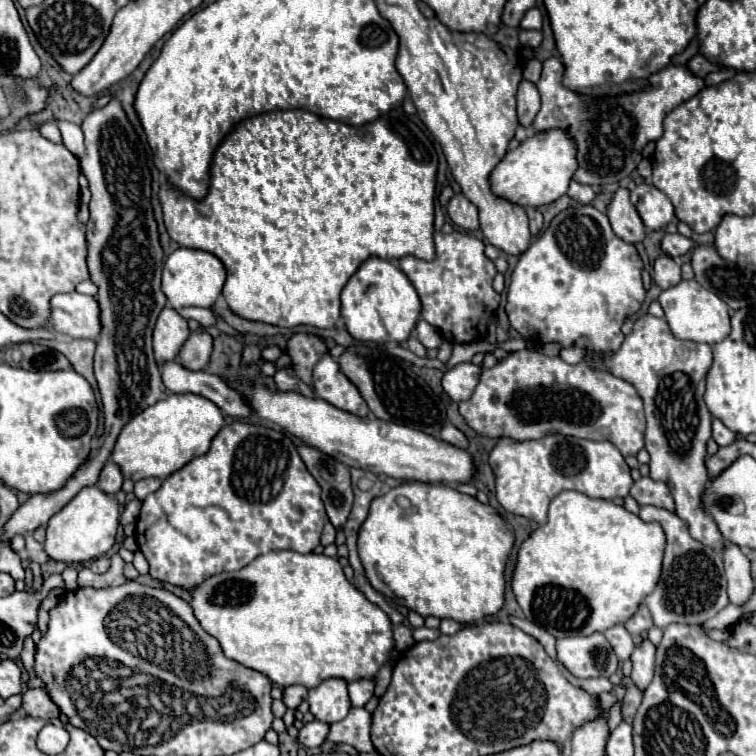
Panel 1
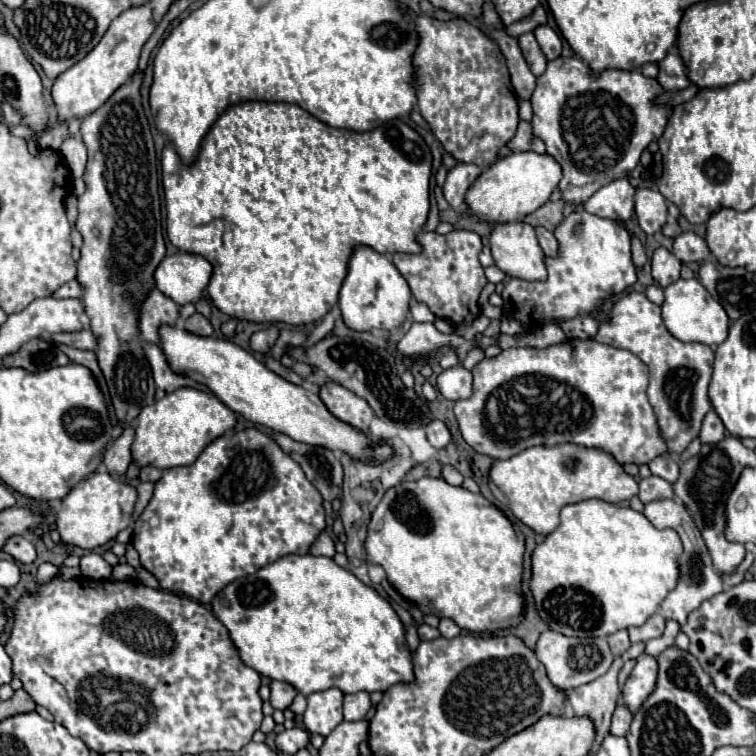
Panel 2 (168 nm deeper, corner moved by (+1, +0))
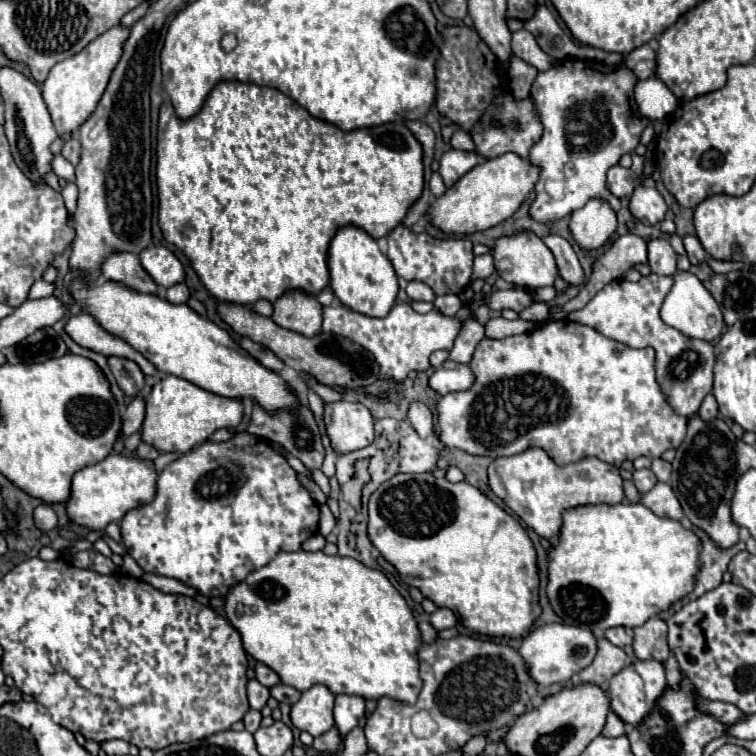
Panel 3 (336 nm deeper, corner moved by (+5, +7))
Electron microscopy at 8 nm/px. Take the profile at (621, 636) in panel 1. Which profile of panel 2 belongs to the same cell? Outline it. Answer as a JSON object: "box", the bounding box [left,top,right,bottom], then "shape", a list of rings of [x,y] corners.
{"box":[607,630,631,656],"shape":[[[619,630],[615,634],[609,634],[607,636],[607,642],[609,642],[609,648],[615,656],[623,656],[623,652],[629,650],[631,642],[629,642],[629,636],[627,636],[627,630]]]}

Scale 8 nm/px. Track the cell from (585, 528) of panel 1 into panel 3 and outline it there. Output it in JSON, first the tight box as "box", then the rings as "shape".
{"box":[547,503,701,635],"shape":[[[619,503],[619,505],[585,505],[585,507],[575,507],[575,509],[567,509],[563,513],[563,527],[561,527],[561,535],[557,537],[557,541],[553,543],[553,549],[549,551],[549,583],[547,583],[547,597],[555,609],[555,613],[567,623],[567,625],[575,625],[581,629],[589,629],[595,635],[603,635],[605,629],[609,627],[639,627],[643,625],[647,619],[659,615],[661,611],[667,611],[673,603],[677,603],[679,599],[683,599],[685,595],[689,595],[695,587],[695,577],[701,569],[701,561],[699,561],[699,553],[701,553],[701,539],[691,531],[685,529],[679,521],[675,519],[667,519],[667,517],[657,517],[651,509],[647,509],[643,503]]]}

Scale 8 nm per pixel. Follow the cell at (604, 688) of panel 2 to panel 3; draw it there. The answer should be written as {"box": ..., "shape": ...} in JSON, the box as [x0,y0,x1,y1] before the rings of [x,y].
{"box":[579,637,627,685],"shape":[[[605,637],[597,639],[597,647],[599,647],[599,651],[597,651],[593,663],[589,667],[585,667],[583,671],[579,671],[581,683],[603,685],[605,681],[609,681],[609,677],[617,675],[625,667],[627,655],[621,647],[615,647]]]}

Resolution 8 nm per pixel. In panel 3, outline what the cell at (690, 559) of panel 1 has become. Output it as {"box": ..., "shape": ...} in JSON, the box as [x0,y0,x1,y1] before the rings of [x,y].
{"box":[641,483,683,521],"shape":[[[657,483],[651,491],[643,493],[641,503],[659,517],[669,517],[669,519],[677,519],[677,521],[683,517],[681,505],[669,483]]]}

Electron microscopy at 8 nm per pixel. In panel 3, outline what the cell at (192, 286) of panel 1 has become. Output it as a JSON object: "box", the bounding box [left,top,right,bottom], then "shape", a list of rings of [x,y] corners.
{"box":[139,245,185,287],"shape":[[[151,245],[139,253],[143,269],[151,275],[157,285],[171,287],[175,283],[185,281],[185,271],[181,261],[163,245]]]}

